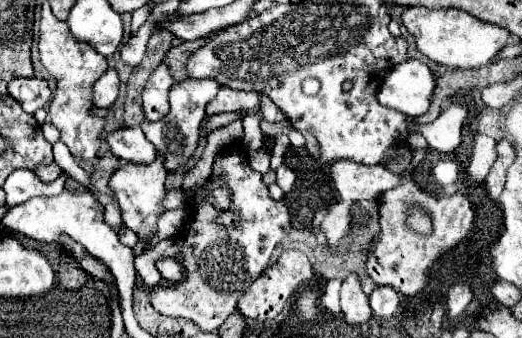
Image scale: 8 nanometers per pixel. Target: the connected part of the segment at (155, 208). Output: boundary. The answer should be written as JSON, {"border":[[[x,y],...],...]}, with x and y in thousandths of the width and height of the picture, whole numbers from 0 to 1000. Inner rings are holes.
{"border":[[[301,459],[295,482],[287,488],[257,488],[257,482],[238,482],[234,494],[226,494],[215,518],[211,518],[211,559],[226,589],[226,607],[234,618],[234,654],[245,678],[253,678],[257,689],[264,689],[268,701],[276,701],[280,713],[291,701],[295,672],[299,672],[299,648],[303,636],[314,624],[307,612],[307,595],[318,571],[314,536],[318,536],[318,494],[314,494],[314,464]]]}

